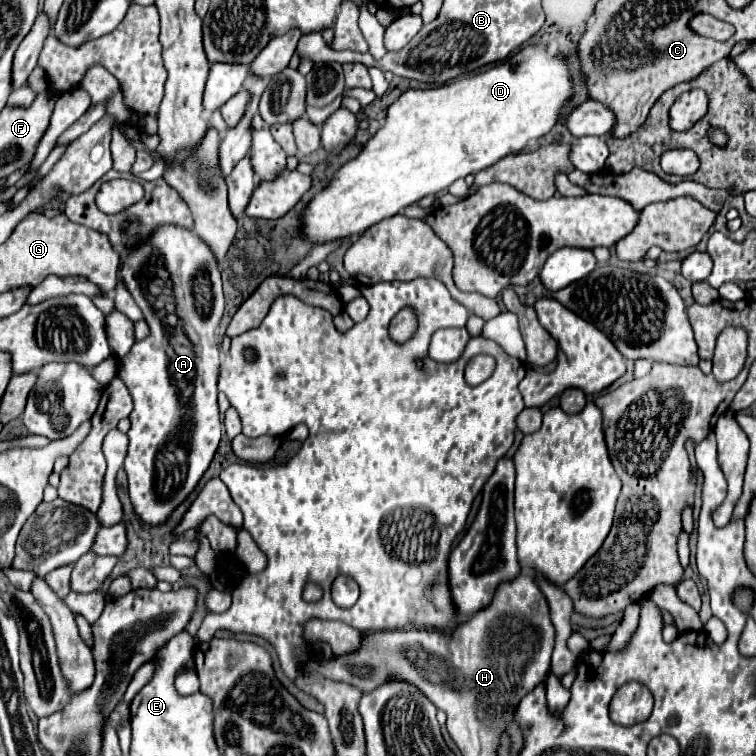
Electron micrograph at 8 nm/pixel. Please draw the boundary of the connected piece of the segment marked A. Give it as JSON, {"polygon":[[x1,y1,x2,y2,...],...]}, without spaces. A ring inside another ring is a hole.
{"polygon":[[161,228,155,234,157,236,151,236,147,246,135,248,135,252,125,258,125,266,121,270,123,282,145,316,149,336,145,340,137,340,131,352,119,360,119,376,135,402,129,416,129,450,125,458,129,498,139,518,151,526,165,524,175,508,187,500,217,452,221,440,221,416,217,408,219,346,215,340,215,328,225,308,221,272,215,258,211,252,207,252,207,246,197,238,197,234,187,232,185,228],[165,316,179,316,177,322,181,322,183,336,175,338,177,332,167,322,171,318]]}

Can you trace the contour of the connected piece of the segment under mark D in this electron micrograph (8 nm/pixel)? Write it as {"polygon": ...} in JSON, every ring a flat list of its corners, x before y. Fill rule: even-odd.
{"polygon":[[541,42,521,48,501,64,493,64,475,76,457,78,433,88,403,92,389,106,385,126,365,144,363,152,341,166,331,184,309,202,303,214,303,234,311,242,329,242,363,234,369,226,395,216,401,208,407,208,429,194,447,190,455,180,465,178,467,174,477,174,509,154,519,154,531,140,549,134,571,98,571,62,563,54,551,54,547,44]]}

